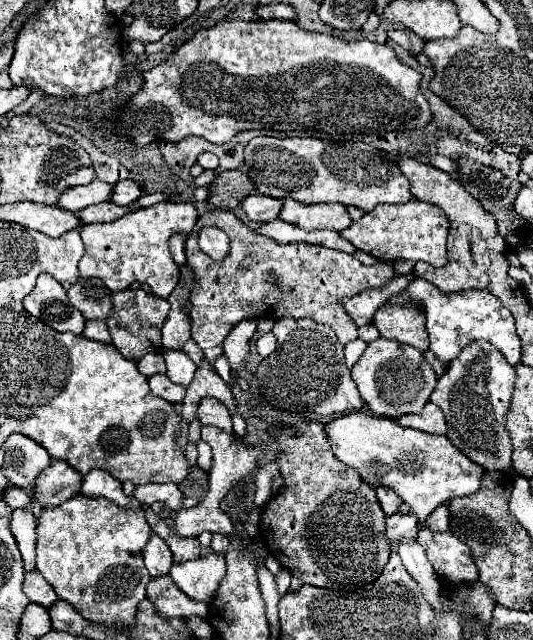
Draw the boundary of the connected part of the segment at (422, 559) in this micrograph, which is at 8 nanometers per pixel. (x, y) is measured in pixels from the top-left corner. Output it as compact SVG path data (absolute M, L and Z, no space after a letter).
M402 541L398 545L398 555L400 555L406 571L420 585L420 591L422 591L424 599L428 601L428 605L432 607L432 611L442 615L444 613L444 603L440 599L442 585L440 585L440 579L432 567L432 563L426 557L424 547L418 541Z

